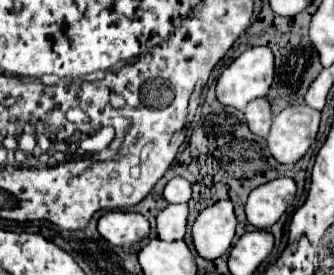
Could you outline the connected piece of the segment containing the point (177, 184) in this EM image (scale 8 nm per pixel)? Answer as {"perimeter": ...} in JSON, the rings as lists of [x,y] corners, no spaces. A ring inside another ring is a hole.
{"perimeter":[[[171,178],[165,186],[165,192],[163,192],[165,200],[169,204],[181,204],[181,202],[189,202],[191,198],[191,184],[185,180],[185,178]]]}

